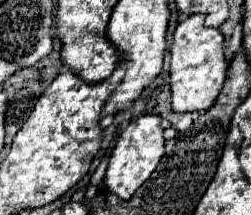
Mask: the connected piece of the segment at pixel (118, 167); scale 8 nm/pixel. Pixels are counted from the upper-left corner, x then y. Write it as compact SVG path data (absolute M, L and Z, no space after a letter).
M157 113L139 115L121 133L121 137L111 153L109 167L105 173L107 189L121 199L129 199L143 185L143 181L149 179L149 175L155 171L163 153L165 153L165 137L163 137L163 127L161 127L161 115L157 115Z

